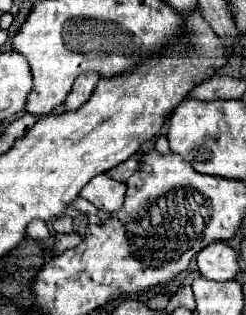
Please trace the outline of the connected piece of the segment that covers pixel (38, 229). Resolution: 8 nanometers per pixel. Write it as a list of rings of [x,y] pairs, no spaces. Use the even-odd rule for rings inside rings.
[[[31,221],[29,227],[26,229],[26,239],[33,239],[37,241],[44,241],[50,237],[48,226],[45,225],[45,221]]]

